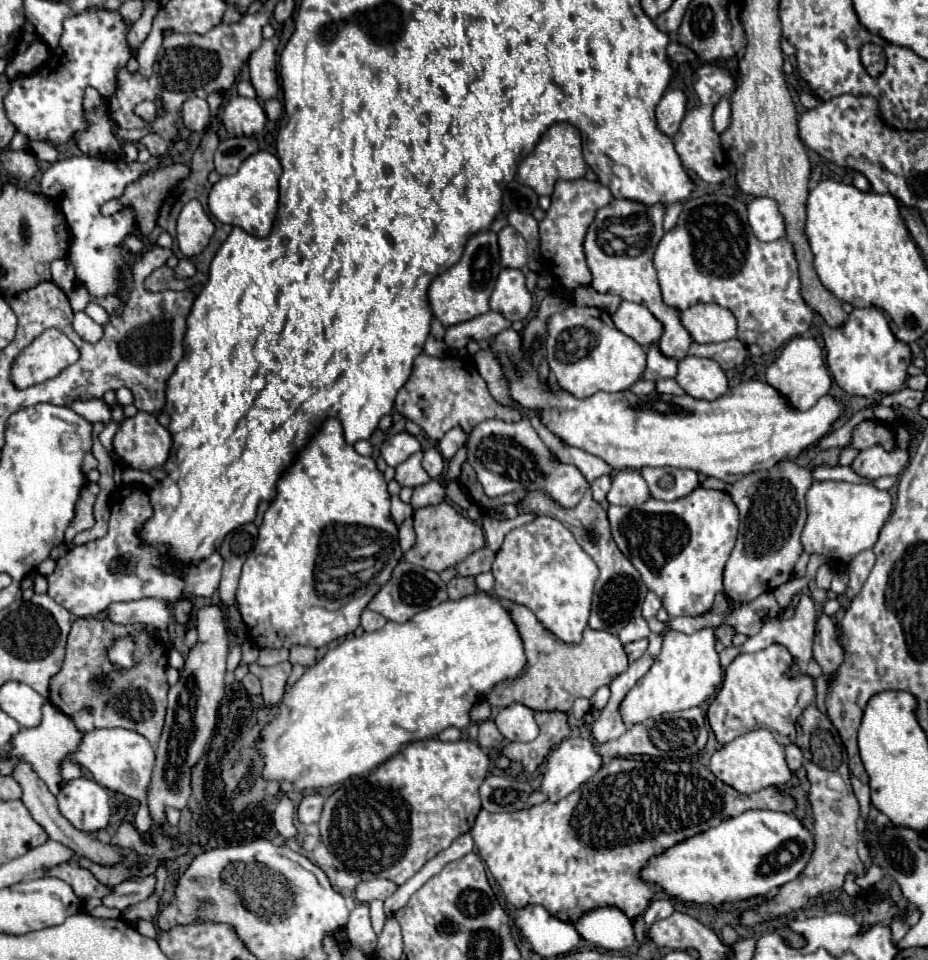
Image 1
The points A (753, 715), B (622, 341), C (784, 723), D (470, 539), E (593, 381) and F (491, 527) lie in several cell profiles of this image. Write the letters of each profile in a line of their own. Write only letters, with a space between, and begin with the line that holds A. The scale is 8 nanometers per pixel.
A C
B E
D
F

